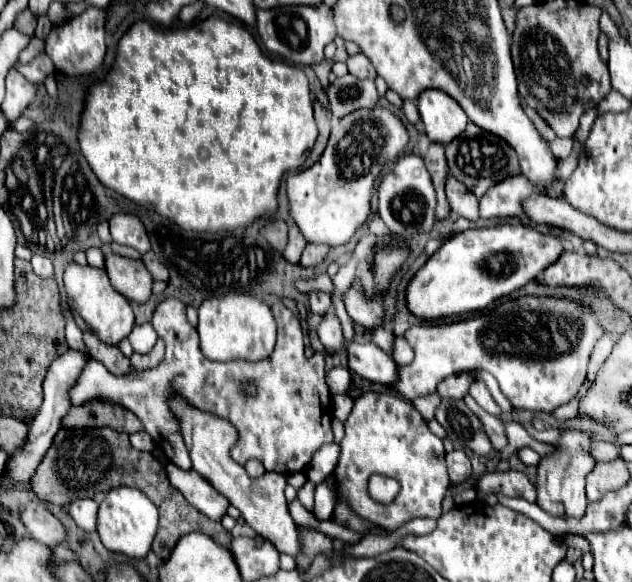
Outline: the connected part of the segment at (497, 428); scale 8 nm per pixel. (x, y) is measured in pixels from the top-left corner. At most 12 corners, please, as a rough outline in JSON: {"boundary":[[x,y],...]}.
{"boundary":[[467,394],[463,400],[481,420],[495,450],[507,444],[501,418],[487,412]]}

